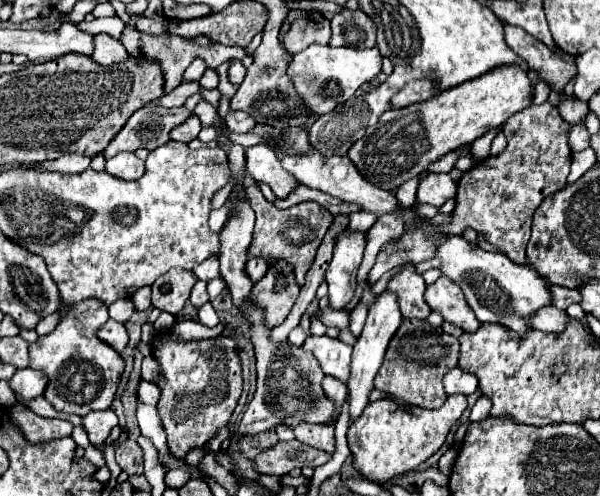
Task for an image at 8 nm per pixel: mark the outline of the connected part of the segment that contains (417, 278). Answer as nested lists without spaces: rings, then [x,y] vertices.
[[[402,265],[402,273],[398,273],[390,281],[388,291],[398,295],[398,303],[400,303],[400,311],[404,319],[410,319],[410,317],[426,319],[430,315],[432,309],[424,301],[426,283],[422,275],[416,273],[414,265]]]

